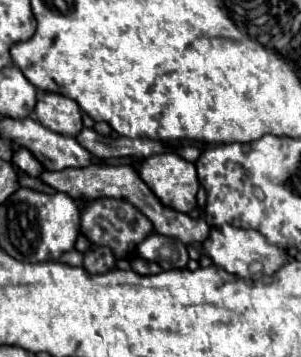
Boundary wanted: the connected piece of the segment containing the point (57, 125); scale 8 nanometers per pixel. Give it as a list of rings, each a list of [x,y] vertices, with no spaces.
[[[39,93],[35,115],[43,127],[59,135],[77,137],[77,133],[83,129],[79,105],[63,95]]]

